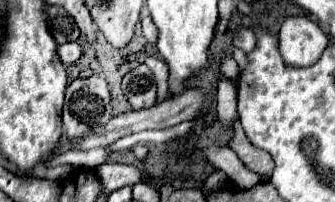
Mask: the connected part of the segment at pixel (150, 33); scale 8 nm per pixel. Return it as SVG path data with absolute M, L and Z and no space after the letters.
M142 17L140 21L142 21L142 33L144 33L144 39L146 39L148 43L154 45L156 39L158 39L158 29L156 29L156 25L152 23L150 17Z

